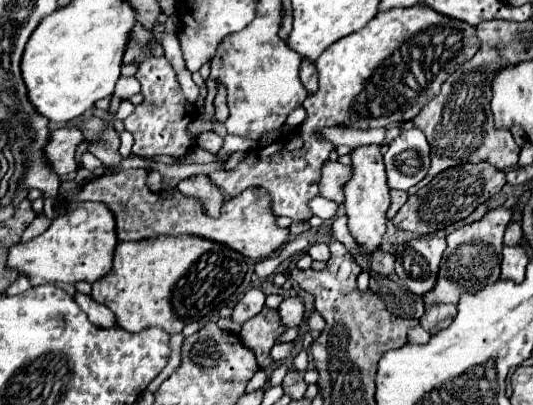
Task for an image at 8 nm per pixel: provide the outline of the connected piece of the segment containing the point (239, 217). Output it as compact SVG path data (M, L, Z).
M145 169L105 173L85 183L69 203L81 203L81 201L105 203L115 217L115 233L119 241L155 239L159 235L169 235L169 237L195 235L215 243L223 243L247 259L265 259L275 249L287 243L289 229L281 229L275 225L275 215L271 213L271 209L267 209L267 193L263 193L263 189L245 189L239 197L225 201L221 215L217 219L211 219L203 213L199 201L183 197L183 193L179 193L177 189L173 193L159 193L159 195L149 193L145 177L147 177Z

